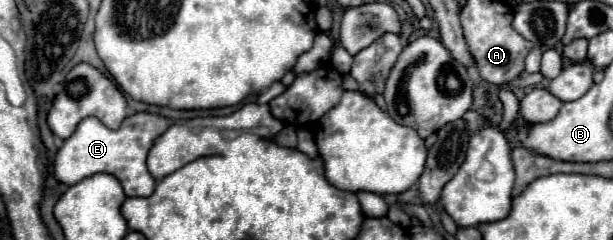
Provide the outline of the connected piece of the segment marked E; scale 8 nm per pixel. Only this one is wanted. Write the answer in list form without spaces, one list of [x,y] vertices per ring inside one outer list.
[[[134,113],[124,119],[122,127],[112,131],[96,117],[84,119],[72,137],[64,141],[54,159],[54,175],[58,181],[66,185],[76,185],[78,181],[94,175],[94,173],[110,173],[114,175],[128,197],[150,197],[156,187],[156,179],[148,173],[146,157],[154,141],[170,127],[170,119],[152,113]]]

